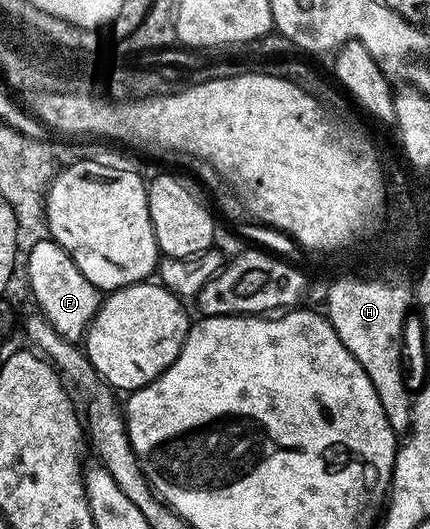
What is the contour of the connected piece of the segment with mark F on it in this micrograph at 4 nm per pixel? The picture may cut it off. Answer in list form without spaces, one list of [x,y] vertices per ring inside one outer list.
[[[52,238],[38,241],[27,251],[28,287],[36,298],[39,314],[50,321],[52,328],[63,339],[80,341],[85,331],[92,324],[92,318],[100,308],[102,292],[95,287],[85,275],[80,272],[78,265],[68,256],[66,249],[59,247]]]

